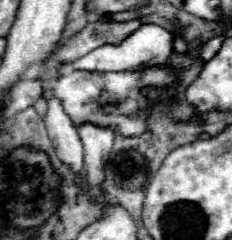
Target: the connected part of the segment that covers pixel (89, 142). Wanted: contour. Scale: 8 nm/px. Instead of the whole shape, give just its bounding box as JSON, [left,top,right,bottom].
[78,122,114,198]

